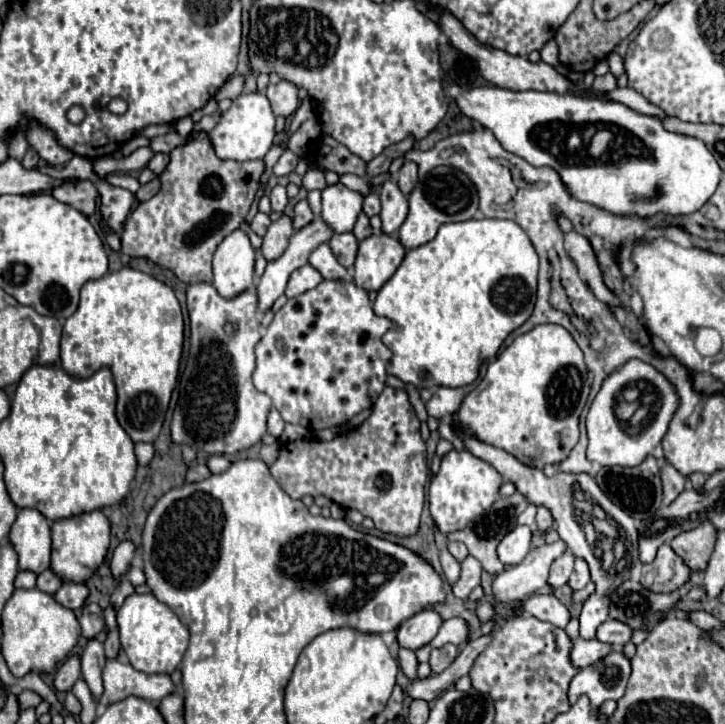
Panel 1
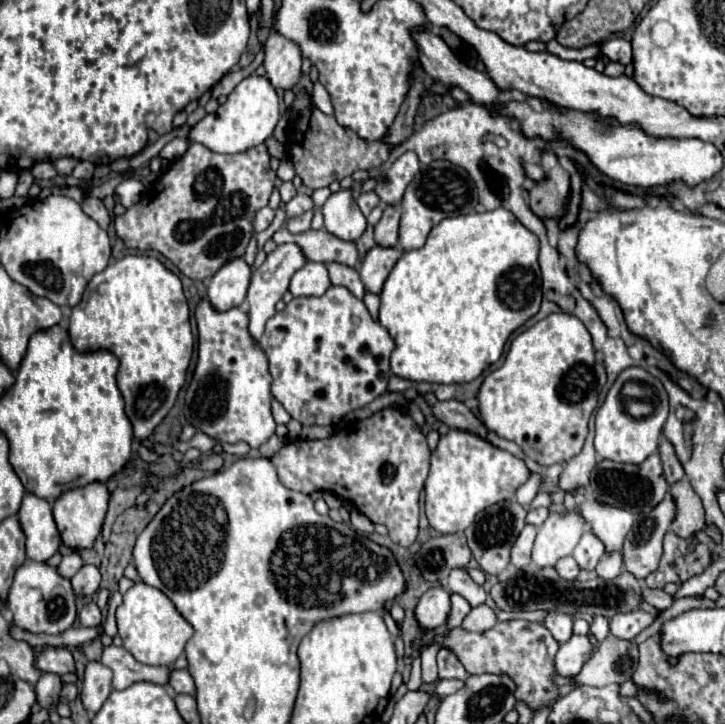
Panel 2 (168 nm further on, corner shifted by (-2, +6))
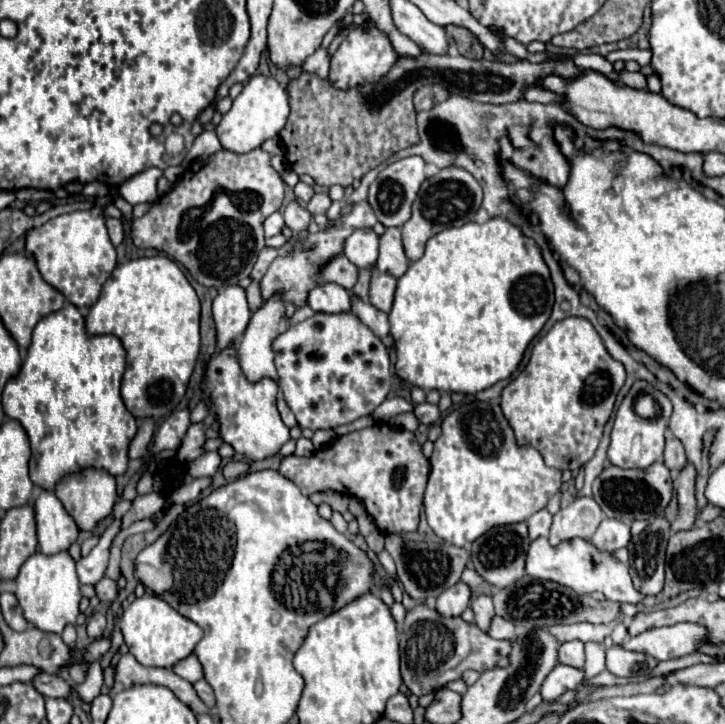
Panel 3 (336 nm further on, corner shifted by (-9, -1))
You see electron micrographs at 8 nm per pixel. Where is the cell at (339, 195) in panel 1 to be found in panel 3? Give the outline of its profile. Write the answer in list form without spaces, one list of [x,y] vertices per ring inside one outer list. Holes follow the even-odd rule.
[[[356,228],[344,240],[346,258],[358,268],[368,268],[376,264],[378,258],[378,236],[372,228]]]

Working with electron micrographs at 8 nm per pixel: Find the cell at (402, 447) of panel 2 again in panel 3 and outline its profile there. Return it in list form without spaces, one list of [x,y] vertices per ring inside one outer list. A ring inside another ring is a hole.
[[[386,422],[340,436],[330,448],[318,450],[308,458],[282,458],[282,476],[292,480],[304,496],[332,490],[358,498],[374,524],[384,534],[402,534],[418,530],[422,496],[430,474],[430,458],[424,456],[414,432],[394,428]]]

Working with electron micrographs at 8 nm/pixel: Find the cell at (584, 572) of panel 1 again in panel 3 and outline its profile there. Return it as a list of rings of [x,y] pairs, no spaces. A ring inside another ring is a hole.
[[[606,518],[598,526],[598,530],[596,530],[596,534],[592,536],[590,542],[596,548],[604,550],[604,552],[616,552],[616,550],[628,546],[628,542],[630,542],[630,528],[624,522],[620,522],[620,520]]]

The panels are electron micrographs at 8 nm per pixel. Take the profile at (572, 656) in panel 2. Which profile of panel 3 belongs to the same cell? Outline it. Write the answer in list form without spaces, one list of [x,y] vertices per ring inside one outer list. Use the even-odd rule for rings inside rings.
[[[556,664],[554,670],[546,676],[540,694],[544,702],[550,702],[550,700],[560,698],[566,690],[578,688],[582,680],[584,680],[584,670],[568,666],[568,664]]]

